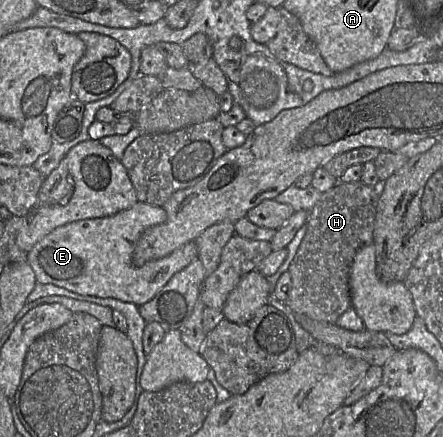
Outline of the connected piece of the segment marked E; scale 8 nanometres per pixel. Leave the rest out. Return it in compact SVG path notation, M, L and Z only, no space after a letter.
M138 201L134 206L117 214L71 222L54 229L27 252L26 261L33 269L36 281L41 284L53 284L80 295L114 298L141 306L150 301L174 274L198 258L196 242L191 241L163 258L147 262L141 267L133 266L131 262L132 253L141 235L146 229L161 224L166 219L167 213L162 206Z

